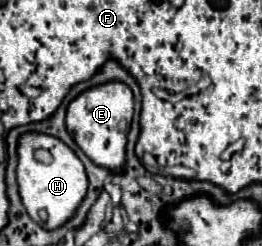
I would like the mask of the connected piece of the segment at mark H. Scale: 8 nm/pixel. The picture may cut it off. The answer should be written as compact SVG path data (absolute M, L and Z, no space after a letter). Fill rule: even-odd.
M27 132L19 136L17 142L17 184L19 184L19 196L23 200L23 206L27 208L29 216L39 222L43 228L53 230L61 226L67 218L73 216L79 202L83 200L87 192L87 174L81 164L81 160L75 156L75 152L63 144L59 138L49 134L37 134ZM35 152L50 152L52 161L43 163L35 159Z

